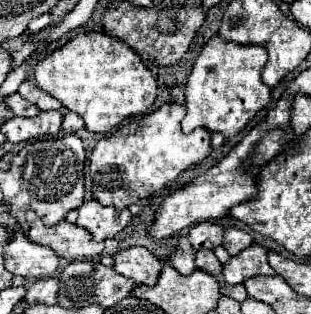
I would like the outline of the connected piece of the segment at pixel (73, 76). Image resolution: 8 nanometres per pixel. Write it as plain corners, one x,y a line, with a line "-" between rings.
81,32
75,38
67,40
63,46
49,52
45,58
37,62
37,66
33,68
33,76
37,88
57,98
65,108
77,112
85,120
85,128
95,134
109,134
125,120
145,114
157,96
157,78
141,62
139,54
121,40
103,32

